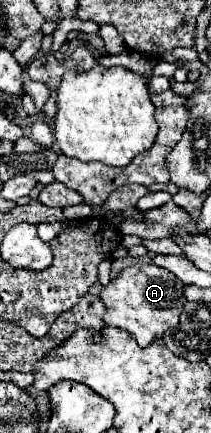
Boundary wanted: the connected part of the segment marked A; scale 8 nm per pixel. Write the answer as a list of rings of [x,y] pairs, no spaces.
[[[138,263],[126,267],[114,281],[110,281],[100,291],[100,299],[106,305],[106,325],[130,333],[140,347],[150,345],[154,339],[160,339],[168,329],[174,329],[174,325],[178,325],[178,317],[186,301],[184,283],[154,263]]]

